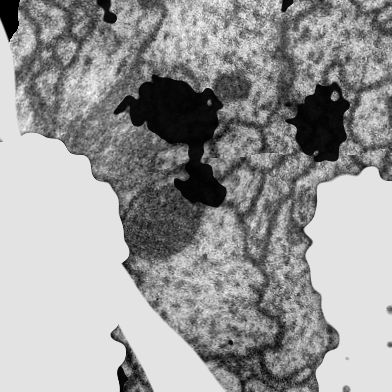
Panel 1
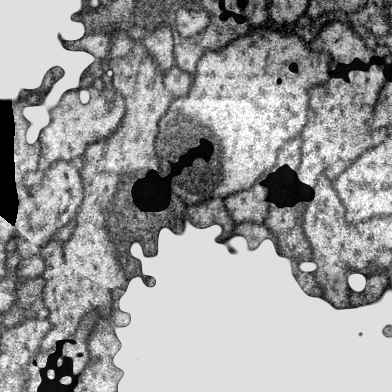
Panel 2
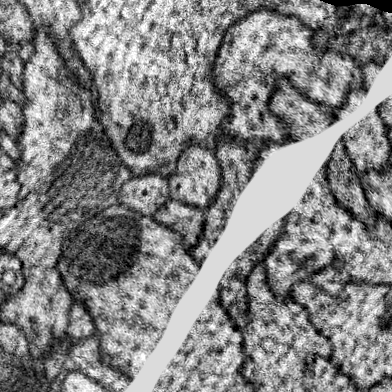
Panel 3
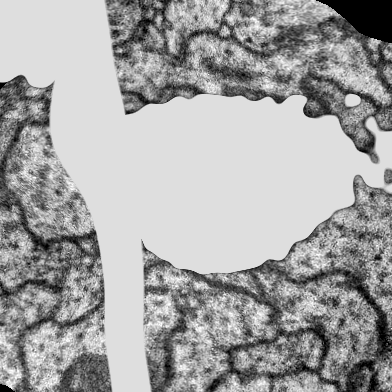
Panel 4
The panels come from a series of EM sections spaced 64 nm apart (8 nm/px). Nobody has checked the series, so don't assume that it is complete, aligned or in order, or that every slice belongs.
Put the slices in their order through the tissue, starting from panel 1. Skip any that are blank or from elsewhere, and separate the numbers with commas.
1, 2, 3, 4

